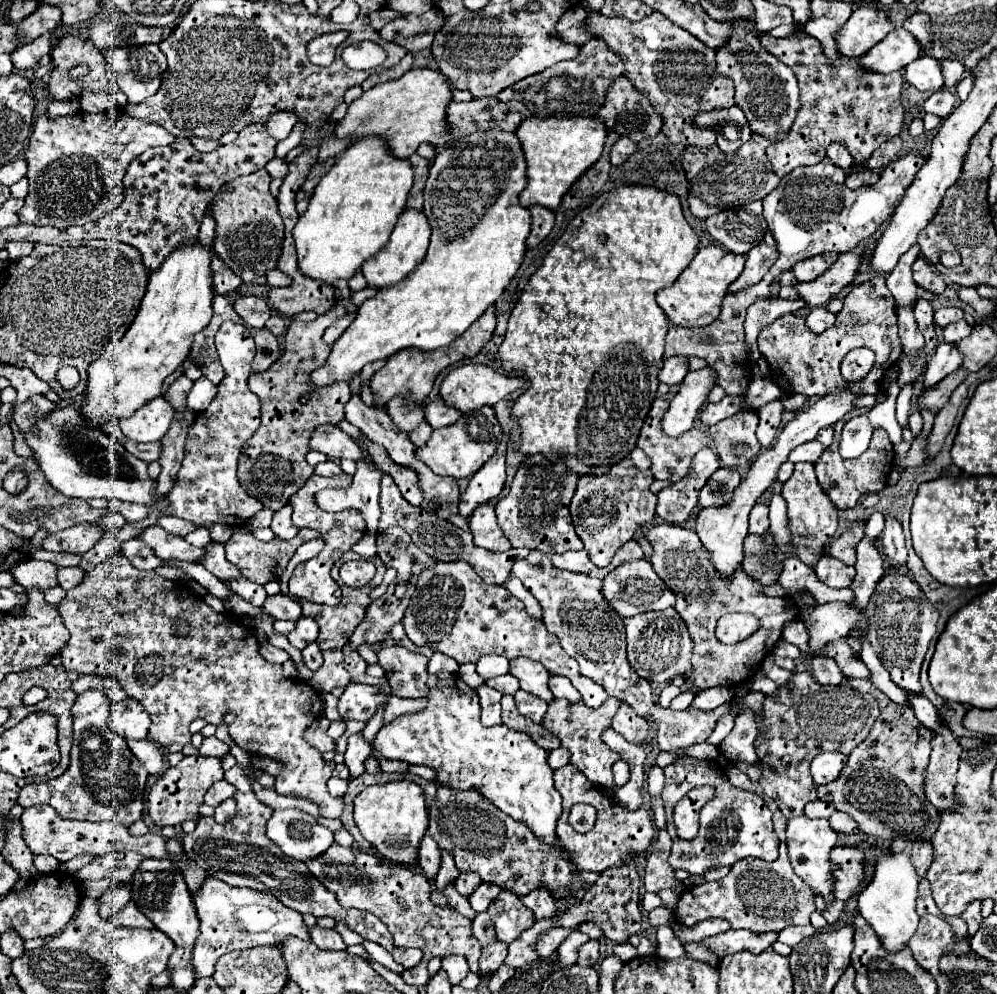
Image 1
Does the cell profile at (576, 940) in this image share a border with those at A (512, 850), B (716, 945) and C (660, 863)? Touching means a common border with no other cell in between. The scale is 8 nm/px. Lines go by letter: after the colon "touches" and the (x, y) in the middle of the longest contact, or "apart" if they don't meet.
A: apart
B: apart
C: apart

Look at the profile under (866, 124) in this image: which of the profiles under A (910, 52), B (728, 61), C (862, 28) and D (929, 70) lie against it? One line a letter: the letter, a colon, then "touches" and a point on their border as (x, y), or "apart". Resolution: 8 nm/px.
A: touches (875, 72)
B: touches (794, 78)
C: touches (847, 58)
D: touches (904, 78)

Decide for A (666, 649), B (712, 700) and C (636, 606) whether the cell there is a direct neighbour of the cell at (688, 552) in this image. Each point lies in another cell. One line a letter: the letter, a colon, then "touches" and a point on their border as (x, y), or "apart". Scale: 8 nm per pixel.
A: touches (689, 637)
B: touches (714, 686)
C: touches (663, 581)

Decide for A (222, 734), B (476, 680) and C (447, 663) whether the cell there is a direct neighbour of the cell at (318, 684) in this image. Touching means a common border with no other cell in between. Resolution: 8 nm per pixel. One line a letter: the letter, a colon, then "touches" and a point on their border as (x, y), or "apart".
A: apart
B: apart
C: apart

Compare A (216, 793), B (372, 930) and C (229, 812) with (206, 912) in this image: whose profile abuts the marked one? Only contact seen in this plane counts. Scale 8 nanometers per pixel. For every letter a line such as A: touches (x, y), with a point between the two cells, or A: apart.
A: apart
B: touches (257, 891)
C: apart

